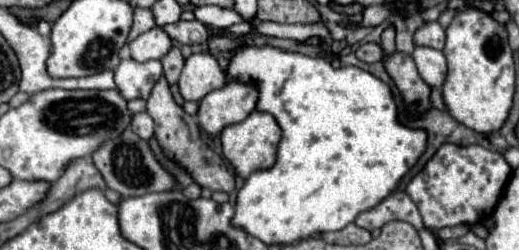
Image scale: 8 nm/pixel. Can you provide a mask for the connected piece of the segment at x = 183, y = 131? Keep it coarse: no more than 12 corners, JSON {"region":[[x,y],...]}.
{"region":[[164,76],[146,112],[168,158],[202,188],[232,192],[226,162],[196,118],[174,102]]}

